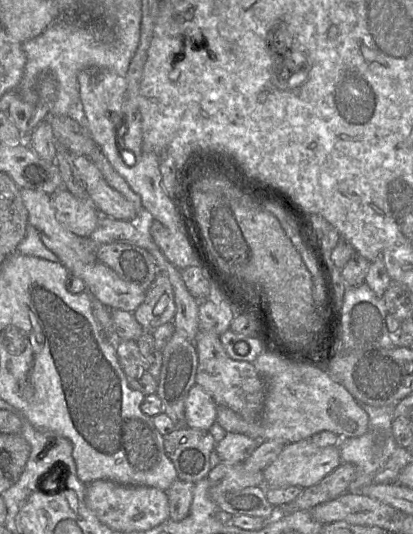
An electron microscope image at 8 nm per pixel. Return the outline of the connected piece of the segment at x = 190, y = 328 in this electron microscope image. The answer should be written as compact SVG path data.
M159 248L152 249L151 251L149 251L149 253L152 255L157 265L156 274L159 272L165 272L166 276L168 277L173 287L174 301L176 305L176 312L173 318L173 323L175 325L176 330L184 331L187 337L190 340L194 340L196 344L196 339L199 333L199 325L198 325L199 301L196 298L194 298L188 291L187 287L185 286L185 283L182 280L180 270L165 258L165 256L162 254Z

